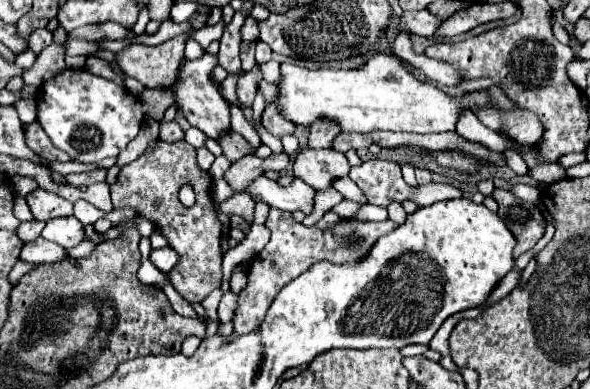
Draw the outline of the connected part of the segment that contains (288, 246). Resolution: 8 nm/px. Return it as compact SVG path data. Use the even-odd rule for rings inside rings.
M271 208L269 218L265 226L271 230L271 240L267 246L259 252L259 256L253 260L249 272L247 272L247 286L239 292L239 306L235 310L233 318L233 332L237 336L253 332L265 318L273 298L281 292L285 284L289 284L293 278L303 274L311 264L317 260L329 260L329 262L355 262L361 256L365 256L377 238L389 234L397 228L395 222L357 222L349 220L335 228L317 230L315 226L307 228L293 220L291 212L281 212L277 208Z

